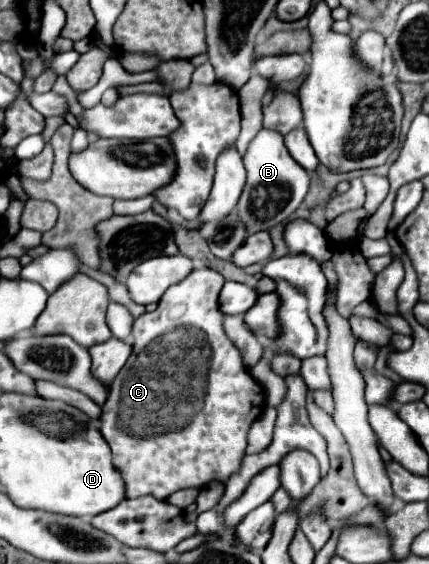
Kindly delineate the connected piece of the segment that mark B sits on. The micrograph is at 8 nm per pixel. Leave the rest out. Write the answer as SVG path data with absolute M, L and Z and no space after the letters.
M262 127L250 141L244 155L244 167L248 171L248 181L238 201L238 215L242 215L242 221L252 233L284 223L298 209L310 189L310 173L294 163L286 151L282 133L274 129Z

